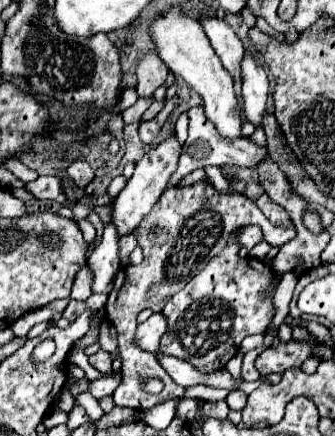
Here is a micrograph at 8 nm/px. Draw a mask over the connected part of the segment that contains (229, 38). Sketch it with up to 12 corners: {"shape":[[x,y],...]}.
{"shape":[[202,17],[224,69],[240,83],[242,41],[218,17]]}

